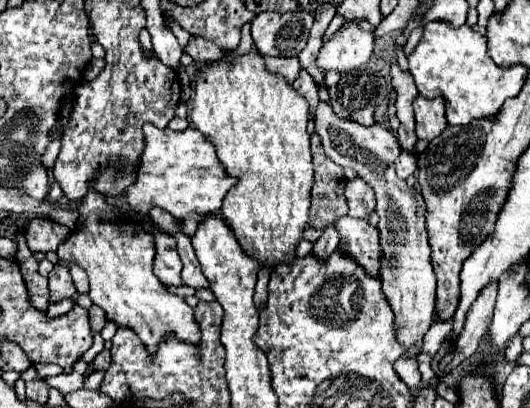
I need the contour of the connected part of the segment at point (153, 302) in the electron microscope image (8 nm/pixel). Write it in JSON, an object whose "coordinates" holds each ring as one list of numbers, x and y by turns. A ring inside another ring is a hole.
{"coordinates":[[91,180,85,198,75,208,79,222,57,250,59,260,69,260,87,272,93,304,103,308,107,318,119,326,133,328,149,352,157,350,157,344,167,332,173,332,185,342,199,342,199,326,191,306,183,298,169,294,153,274,153,236,145,230,133,230,135,226,131,222,115,222,115,210,107,196,95,190,95,180]]}

